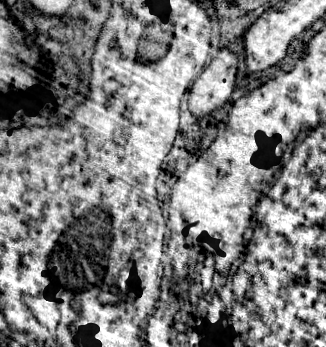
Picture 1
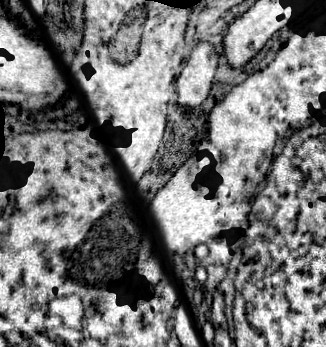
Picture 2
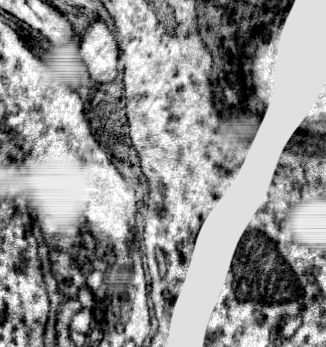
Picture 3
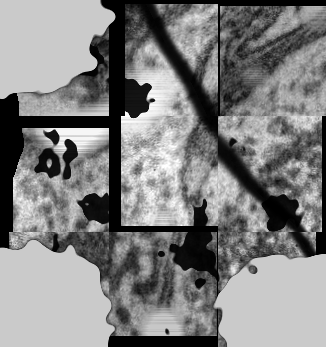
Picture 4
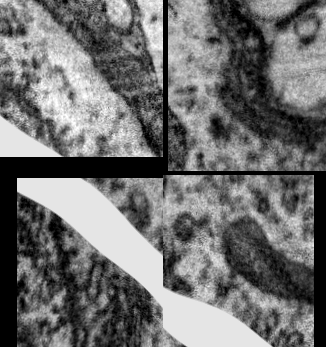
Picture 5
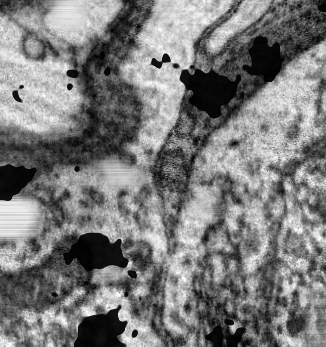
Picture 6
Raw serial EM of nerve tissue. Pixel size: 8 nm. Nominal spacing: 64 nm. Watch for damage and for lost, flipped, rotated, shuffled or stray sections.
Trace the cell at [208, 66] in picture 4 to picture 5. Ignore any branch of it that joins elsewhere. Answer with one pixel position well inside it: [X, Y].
[117, 10]

